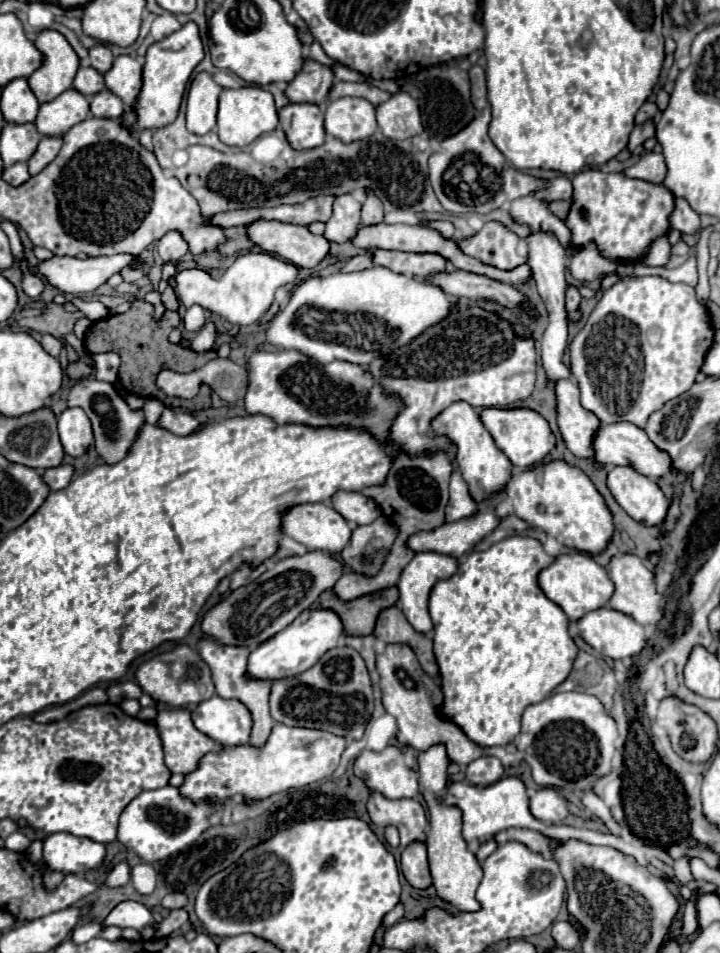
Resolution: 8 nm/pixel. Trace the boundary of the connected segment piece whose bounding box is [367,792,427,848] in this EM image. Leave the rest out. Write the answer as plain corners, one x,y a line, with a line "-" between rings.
371,792
367,802
367,812
377,826
397,826
401,834
401,848
415,840
425,840
427,814
421,802
413,798
391,800
379,792

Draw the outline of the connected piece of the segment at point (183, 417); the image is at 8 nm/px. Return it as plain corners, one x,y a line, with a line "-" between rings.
165,408
159,424
161,424
161,428
167,428
169,432
173,432
177,436
189,436
189,434
201,430
205,426
205,420
199,420
191,412
173,412
171,408

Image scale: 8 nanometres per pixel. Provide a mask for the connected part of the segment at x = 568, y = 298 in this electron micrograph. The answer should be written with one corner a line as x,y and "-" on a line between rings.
569,284
569,286
567,286
567,294
565,294
565,306
567,306
569,314
571,314
575,320
579,320
579,318
581,318
579,310
577,310
579,302
581,302
581,296
579,296
579,290
577,290
577,286

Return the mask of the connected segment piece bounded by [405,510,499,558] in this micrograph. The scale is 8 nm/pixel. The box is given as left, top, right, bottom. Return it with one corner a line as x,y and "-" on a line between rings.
479,510
473,518
443,524
435,530
427,530
427,532
417,532
411,538
407,538
405,546
413,552
435,550
441,554
451,554
455,558
463,558
497,524
499,524
497,514

